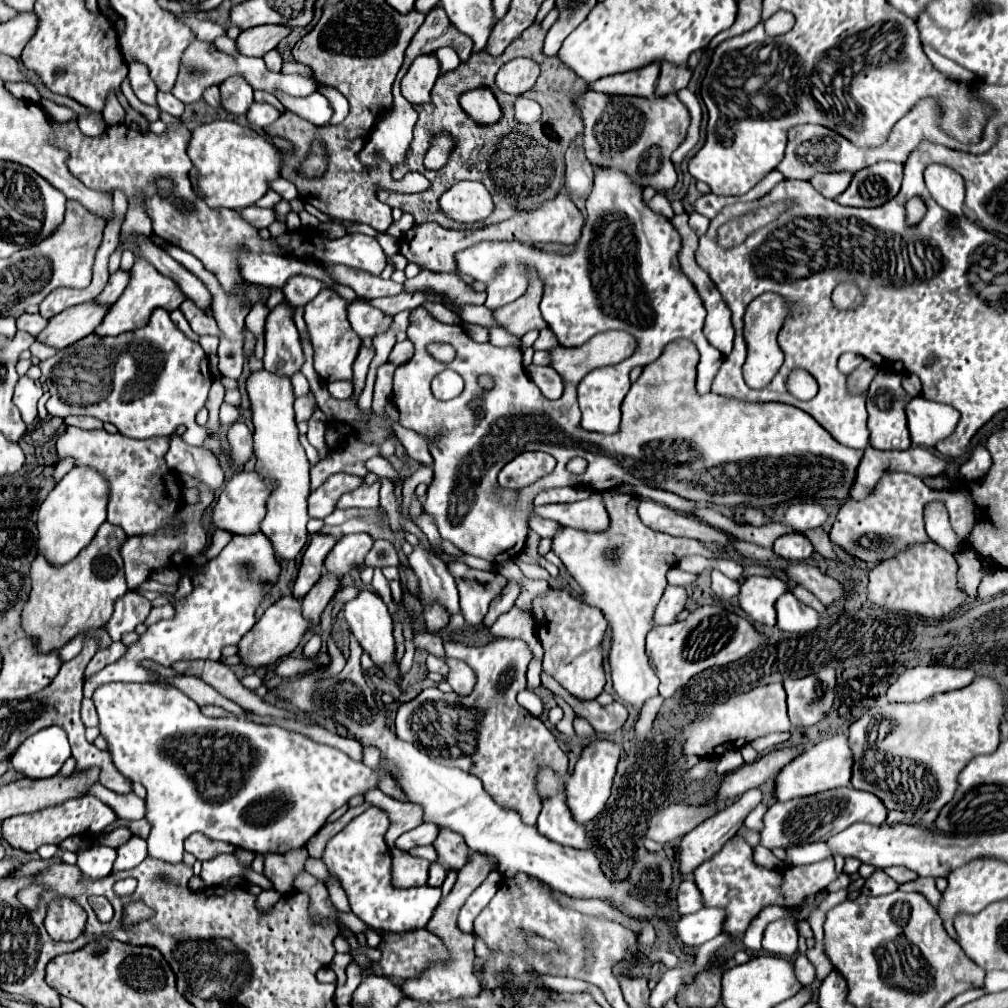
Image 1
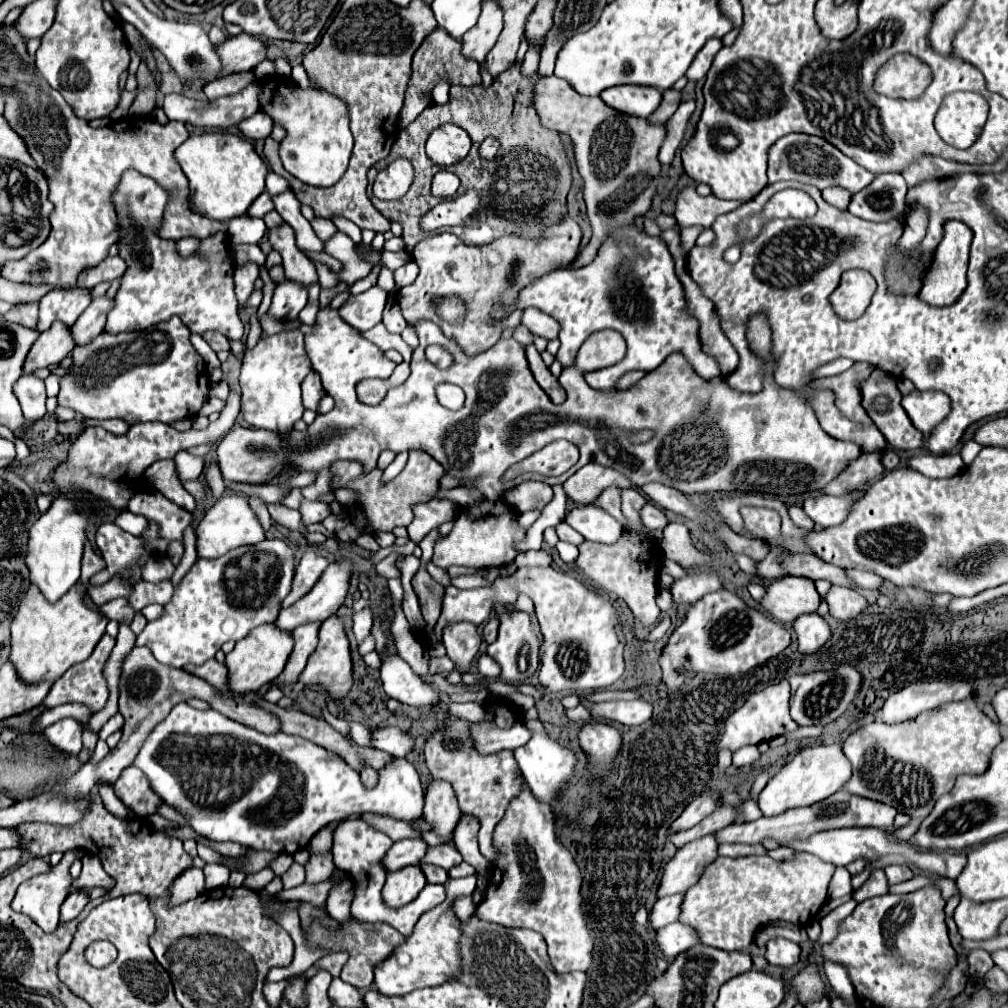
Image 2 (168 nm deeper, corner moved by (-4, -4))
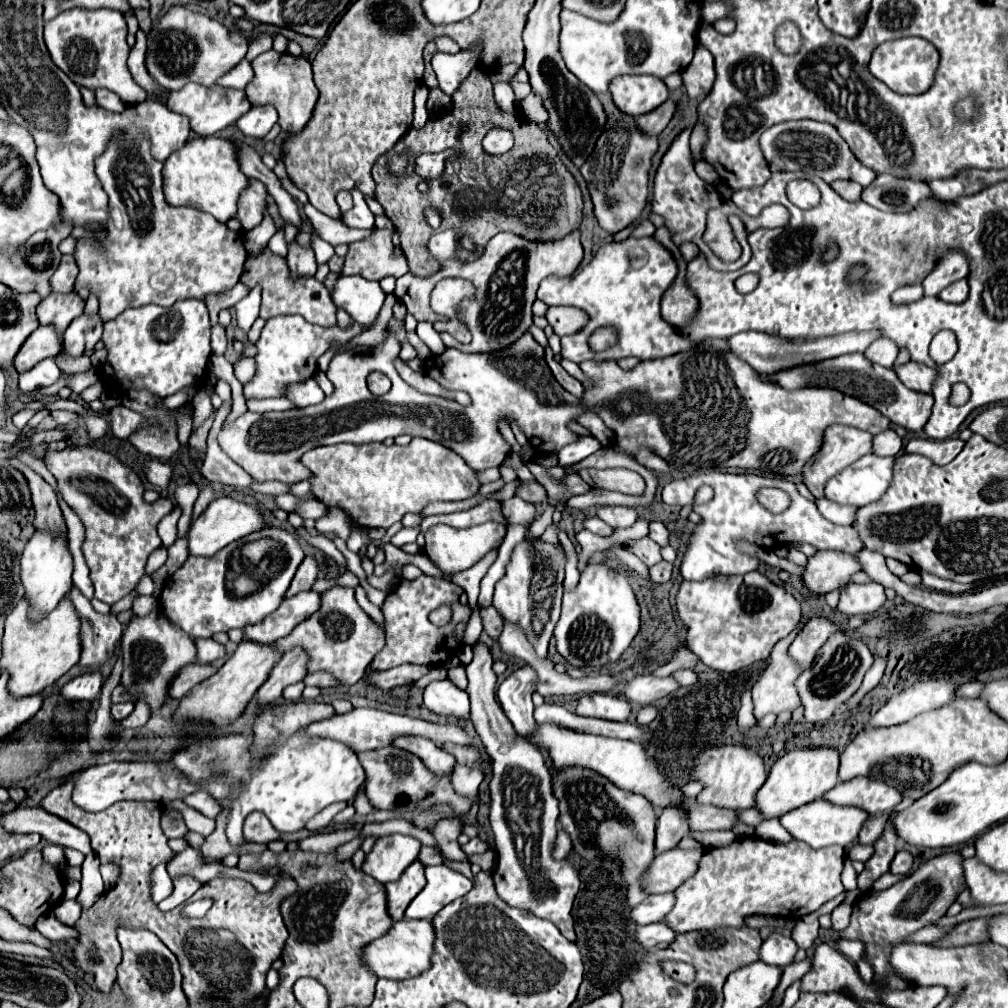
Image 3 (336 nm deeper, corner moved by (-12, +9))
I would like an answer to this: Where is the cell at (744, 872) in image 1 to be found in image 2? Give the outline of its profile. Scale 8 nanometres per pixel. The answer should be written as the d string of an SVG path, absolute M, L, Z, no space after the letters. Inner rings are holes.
M798 853L790 861L784 861L784 867L780 867L778 861L766 855L748 855L738 859L718 857L704 869L704 875L700 877L700 881L684 893L678 921L692 927L704 945L724 949L724 951L742 951L752 945L754 933L766 923L788 921L788 923L806 927L820 911L820 907L828 901L826 893L828 893L832 875L834 875L834 865L818 861L818 857L810 853Z

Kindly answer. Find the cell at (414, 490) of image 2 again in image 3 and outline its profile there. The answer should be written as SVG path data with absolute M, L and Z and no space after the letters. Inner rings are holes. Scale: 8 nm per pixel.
M414 438L408 446L386 446L382 442L368 444L336 444L320 446L302 456L302 464L312 470L312 492L328 508L342 508L348 518L364 528L390 528L408 512L422 512L426 504L436 500L466 500L478 492L474 470L450 448L428 438Z

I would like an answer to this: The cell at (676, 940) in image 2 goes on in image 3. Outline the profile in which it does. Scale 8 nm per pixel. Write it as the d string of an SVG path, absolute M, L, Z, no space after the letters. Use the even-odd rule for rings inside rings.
M656 922L656 924L648 924L648 926L640 926L636 930L636 940L640 940L640 944L644 944L644 948L654 948L660 942L672 944L672 940L678 936L676 930L672 930L666 922Z

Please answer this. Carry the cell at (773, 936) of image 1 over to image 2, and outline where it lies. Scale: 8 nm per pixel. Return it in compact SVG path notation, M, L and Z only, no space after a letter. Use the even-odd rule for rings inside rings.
M784 937L770 939L766 943L766 961L774 967L792 967L800 959L800 947Z

